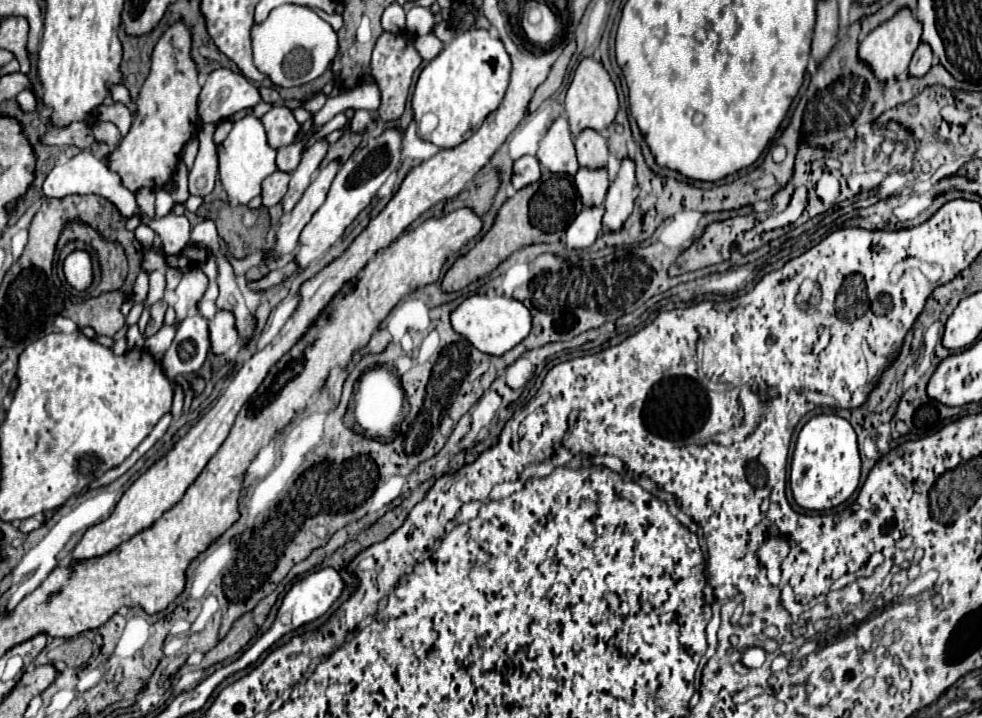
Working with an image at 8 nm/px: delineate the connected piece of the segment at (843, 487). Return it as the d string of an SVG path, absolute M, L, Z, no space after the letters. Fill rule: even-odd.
M816 415L800 431L792 465L790 489L796 503L810 511L828 511L844 503L860 483L860 453L852 425L840 415Z

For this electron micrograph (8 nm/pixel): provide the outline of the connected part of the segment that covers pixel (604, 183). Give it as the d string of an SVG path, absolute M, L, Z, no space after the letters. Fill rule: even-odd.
M580 167L574 175L574 185L580 191L580 197L586 207L602 205L604 197L608 193L610 181L608 181L608 169L584 169Z

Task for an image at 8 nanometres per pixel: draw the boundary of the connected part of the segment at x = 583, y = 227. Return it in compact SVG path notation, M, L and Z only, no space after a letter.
M604 207L584 209L584 211L572 221L572 225L566 229L564 243L566 243L570 249L590 247L590 245L598 239L598 235L602 233L602 217L604 217Z

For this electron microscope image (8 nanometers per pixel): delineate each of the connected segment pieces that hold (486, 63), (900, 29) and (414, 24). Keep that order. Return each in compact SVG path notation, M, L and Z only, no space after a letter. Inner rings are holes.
M470 29L460 35L456 35L422 71L418 77L418 83L414 87L412 95L412 111L414 111L414 121L420 123L424 113L434 113L438 117L438 127L424 135L426 141L434 143L440 149L446 147L456 147L460 145L474 129L482 125L486 115L490 115L504 99L506 87L510 79L510 57L502 45L500 39L492 39L486 29Z
M900 9L900 13L896 13L896 17L890 17L888 21L878 25L872 33L868 33L868 37L860 43L858 55L864 63L868 63L874 69L874 75L880 81L898 77L900 73L904 73L908 69L912 53L916 51L916 47L920 43L920 33L922 33L922 25L920 25L918 17L912 13L912 9Z
M412 7L408 13L406 13L406 28L416 33L416 35L428 35L428 33L432 33L432 29L434 29L434 25L440 25L440 23L444 23L444 19L442 19L442 13L438 13L438 17L430 11L430 9L426 9L426 7Z

